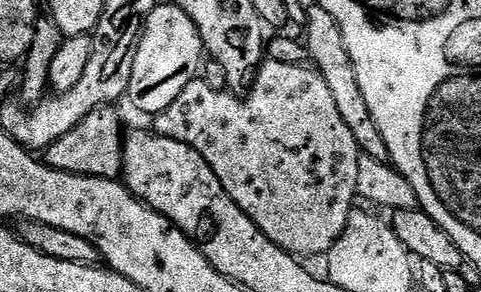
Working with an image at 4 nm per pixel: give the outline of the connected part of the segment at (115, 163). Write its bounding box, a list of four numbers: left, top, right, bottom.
[43,106,123,179]

